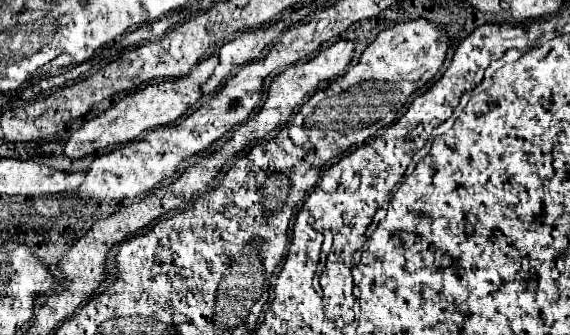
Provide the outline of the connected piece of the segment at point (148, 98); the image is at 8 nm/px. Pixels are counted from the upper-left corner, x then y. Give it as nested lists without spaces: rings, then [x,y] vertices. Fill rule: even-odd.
[[[216,52],[208,58],[204,58],[200,64],[196,64],[196,68],[182,76],[182,78],[174,78],[174,80],[156,80],[152,84],[148,84],[142,90],[136,90],[132,94],[128,94],[124,100],[116,102],[112,108],[108,108],[106,112],[102,112],[100,116],[88,120],[82,128],[78,128],[68,144],[66,144],[66,156],[76,160],[76,158],[84,158],[90,154],[96,154],[98,150],[112,146],[112,144],[124,144],[124,142],[132,142],[134,138],[138,138],[142,132],[152,130],[156,126],[164,126],[164,124],[172,124],[176,122],[190,106],[194,106],[202,96],[202,84],[206,84],[206,80],[212,76],[214,68],[218,64],[218,56]]]

